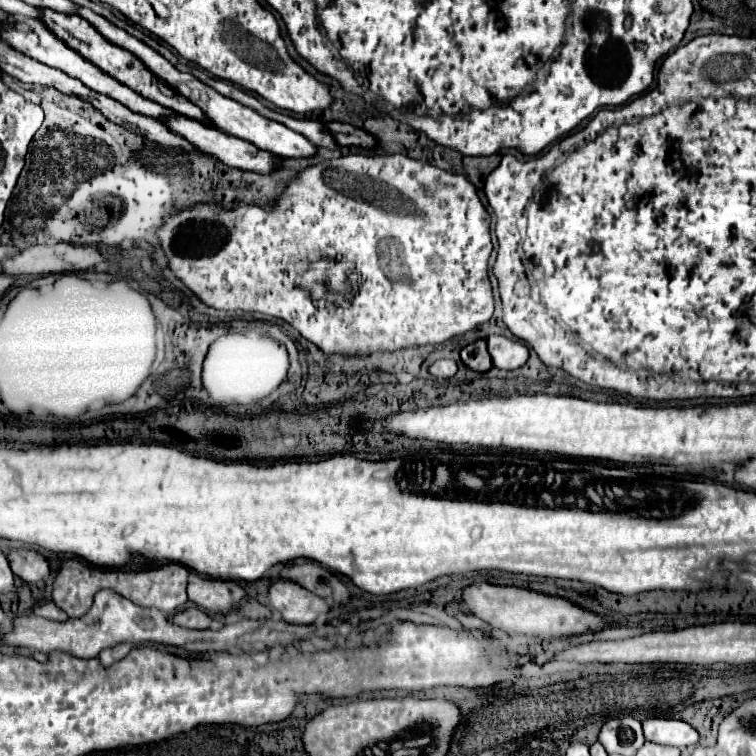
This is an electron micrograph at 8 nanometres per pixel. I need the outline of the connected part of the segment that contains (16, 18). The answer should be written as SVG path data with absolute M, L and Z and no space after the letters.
M13 15L7 31L1 31L1 39L7 41L17 51L23 51L29 57L33 57L33 59L37 59L37 61L41 61L41 63L45 63L49 67L55 67L59 71L65 71L67 75L83 81L89 89L117 99L119 103L123 103L125 107L129 107L135 113L141 113L141 115L147 115L147 117L153 117L153 119L165 119L165 115L175 115L167 107L161 107L159 103L153 103L151 99L145 99L145 97L137 95L131 87L125 87L123 83L117 83L117 79L109 79L109 75L105 75L105 71L101 71L99 67L93 67L93 63L89 63L87 59L81 59L81 55L77 55L77 51L73 51L67 43L61 43L61 39L57 39L45 27L45 23L41 23L37 19L29 19L29 17L23 17L23 15Z

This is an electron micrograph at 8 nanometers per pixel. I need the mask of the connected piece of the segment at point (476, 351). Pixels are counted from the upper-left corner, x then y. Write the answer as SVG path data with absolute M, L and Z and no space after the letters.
M483 339L469 343L461 349L461 361L471 367L473 371L489 371L491 369L491 357L487 353L487 345Z

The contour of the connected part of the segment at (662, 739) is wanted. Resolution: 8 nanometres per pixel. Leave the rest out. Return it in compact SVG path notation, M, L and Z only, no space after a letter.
M649 717L643 721L643 733L647 741L671 747L689 747L699 743L699 733L681 719Z

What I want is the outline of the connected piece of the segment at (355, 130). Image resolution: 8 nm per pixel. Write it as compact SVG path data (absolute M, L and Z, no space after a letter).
M327 123L325 125L335 141L343 147L363 147L363 149L375 149L377 147L377 141L373 135L369 135L367 131L359 129L359 127L353 127L353 125L345 125L345 123Z

